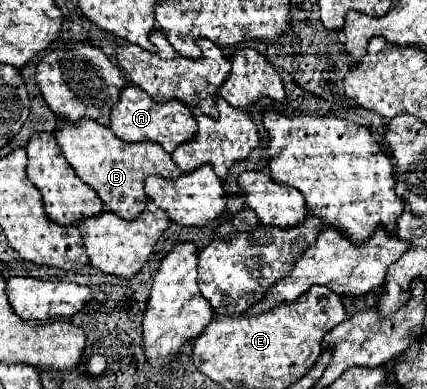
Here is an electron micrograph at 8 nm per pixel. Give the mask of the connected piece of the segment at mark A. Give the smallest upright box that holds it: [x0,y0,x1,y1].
[110,85,198,153]

